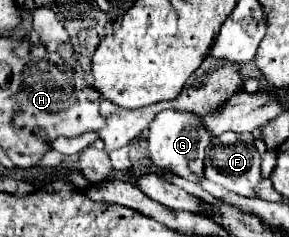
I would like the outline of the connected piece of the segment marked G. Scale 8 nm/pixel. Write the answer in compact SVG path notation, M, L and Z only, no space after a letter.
M163 110L149 124L147 148L157 168L169 168L189 182L199 182L203 178L205 146L211 142L211 132L203 128L203 116L189 110Z

